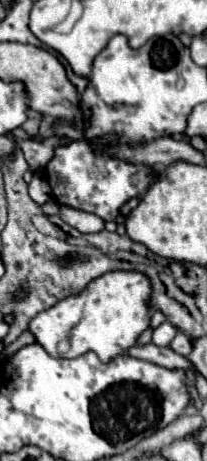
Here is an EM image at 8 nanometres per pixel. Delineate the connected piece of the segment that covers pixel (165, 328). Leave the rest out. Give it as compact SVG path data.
M163 321L157 329L153 329L153 343L159 347L167 347L177 333L177 327L169 321Z

